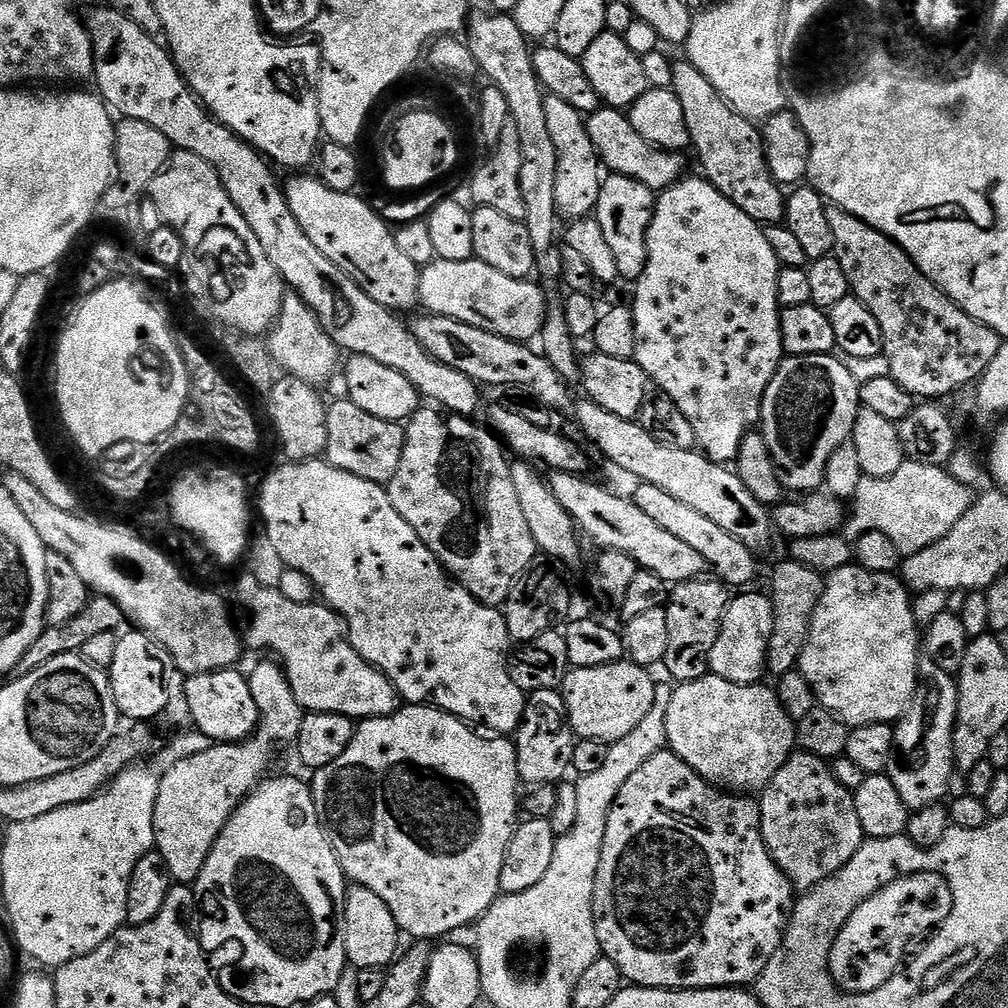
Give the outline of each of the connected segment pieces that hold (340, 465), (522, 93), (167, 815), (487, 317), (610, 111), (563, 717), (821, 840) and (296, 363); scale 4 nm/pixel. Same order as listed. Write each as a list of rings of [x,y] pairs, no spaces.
[[[350,399],[331,401],[326,418],[324,456],[327,463],[333,464],[338,470],[346,470],[346,474],[387,486],[394,474],[398,474],[398,466],[402,462],[405,431],[403,423],[374,418],[374,414],[366,414],[362,406]]]
[[[508,14],[491,15],[471,17],[466,28],[467,55],[476,63],[477,69],[481,73],[485,72],[492,79],[489,81],[498,90],[502,90],[502,98],[506,98],[506,106],[510,106],[510,124],[520,143],[520,193],[522,203],[526,205],[523,222],[530,234],[530,246],[534,246],[536,272],[539,275],[559,277],[562,272],[562,252],[559,247],[556,249],[556,240],[558,244],[562,217],[556,211],[554,198],[558,158],[546,123],[546,93],[534,70],[530,41],[522,34],[522,30],[518,30],[518,22]]]
[[[264,658],[253,672],[247,673],[250,694],[254,694],[254,702],[258,702],[260,726],[238,744],[213,743],[212,747],[196,752],[193,756],[181,756],[165,771],[160,778],[160,789],[154,806],[154,838],[155,851],[166,858],[166,866],[170,870],[176,884],[195,885],[198,874],[202,874],[202,866],[206,866],[206,858],[218,838],[222,834],[222,826],[232,815],[252,789],[269,775],[268,767],[272,764],[272,755],[283,744],[291,745],[298,738],[302,718],[305,713],[300,707],[298,698],[294,698],[294,690],[290,686],[288,676],[283,667],[271,659]]]
[[[439,258],[433,260],[420,269],[419,307],[425,313],[454,318],[458,322],[466,322],[466,326],[478,326],[478,330],[486,330],[502,338],[521,342],[535,341],[548,313],[549,297],[544,296],[543,290],[532,284],[531,279],[515,280],[495,274],[480,276],[480,272],[482,265],[475,258],[462,262]]]
[[[601,106],[587,117],[586,123],[590,142],[600,158],[601,165],[609,173],[634,178],[657,194],[685,175],[685,157],[681,153],[664,152],[660,148],[655,148],[653,144],[648,144],[646,138],[642,138],[642,134],[634,130],[634,126],[621,109]]]
[[[538,690],[527,693],[524,717],[514,733],[518,774],[525,785],[559,785],[569,775],[577,735],[568,721],[568,711],[563,695],[557,690]]]
[[[793,751],[792,756],[784,763],[782,770],[770,778],[770,782],[759,793],[760,829],[766,842],[766,850],[774,858],[774,862],[786,874],[797,893],[810,891],[818,882],[830,878],[838,870],[854,858],[854,854],[865,842],[862,822],[858,822],[858,810],[854,806],[854,795],[834,778],[829,761],[820,760],[808,752]]]
[[[295,294],[285,295],[278,318],[267,333],[266,343],[277,365],[287,375],[302,378],[307,384],[323,386],[335,372],[337,375],[342,364],[341,349],[337,348],[330,334],[326,334],[310,306],[306,306],[304,299]]]

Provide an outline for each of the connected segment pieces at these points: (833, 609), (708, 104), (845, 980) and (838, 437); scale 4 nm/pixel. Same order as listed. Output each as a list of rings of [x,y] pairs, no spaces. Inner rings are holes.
[[[855,563],[827,573],[824,593],[812,615],[798,671],[810,682],[817,705],[833,712],[849,729],[871,724],[895,725],[914,698],[922,659],[922,632],[919,627],[916,629],[911,598],[903,579],[896,574],[878,574]]]
[[[687,58],[677,59],[672,65],[672,93],[682,102],[682,114],[686,118],[686,130],[692,139],[691,147],[696,148],[696,156],[700,159],[700,164],[704,167],[702,171],[703,179],[717,188],[717,190],[742,214],[754,218],[761,226],[776,226],[784,219],[784,201],[786,199],[785,189],[772,177],[764,154],[764,137],[761,129],[751,120],[740,116],[731,108],[726,101],[714,91],[710,82],[702,73],[691,64]]]
[[[916,872],[913,876],[902,876],[878,890],[866,898],[854,914],[850,914],[830,950],[828,968],[832,972],[833,982],[840,991],[849,994],[878,990],[878,986],[895,976],[905,963],[904,951],[913,947],[908,936],[916,941],[927,937],[946,922],[951,909],[952,891],[938,872]]]
[[[822,354],[785,355],[774,378],[770,378],[770,386],[766,386],[766,394],[762,398],[760,407],[758,428],[766,438],[766,446],[770,446],[770,454],[778,468],[778,478],[789,493],[815,493],[823,485],[826,462],[830,462],[830,454],[834,454],[834,450],[838,450],[838,446],[849,443],[852,439],[854,422],[861,409],[861,381],[856,380],[855,374],[847,368],[849,365],[843,359],[840,361],[835,360],[836,358],[832,354],[826,356]]]

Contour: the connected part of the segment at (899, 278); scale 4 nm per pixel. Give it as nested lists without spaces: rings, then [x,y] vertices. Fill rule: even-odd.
[[[835,206],[828,207],[826,218],[830,218],[830,230],[834,230],[834,254],[838,262],[842,262],[851,295],[862,302],[862,306],[874,314],[878,326],[882,326],[883,359],[888,360],[887,375],[892,376],[894,382],[898,382],[898,386],[902,386],[902,390],[909,392],[913,398],[923,398],[928,402],[939,401],[939,396],[948,396],[967,384],[975,385],[990,362],[994,362],[994,354],[998,354],[1002,343],[998,333],[959,308],[937,284],[922,274],[922,270],[918,270],[915,262],[889,236]]]

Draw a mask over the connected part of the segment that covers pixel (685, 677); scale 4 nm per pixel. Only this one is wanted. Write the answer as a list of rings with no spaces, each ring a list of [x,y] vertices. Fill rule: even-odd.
[[[697,578],[671,585],[666,596],[668,641],[662,668],[673,676],[671,677],[673,681],[685,684],[709,675],[708,655],[718,636],[729,599],[729,589],[715,578]]]

